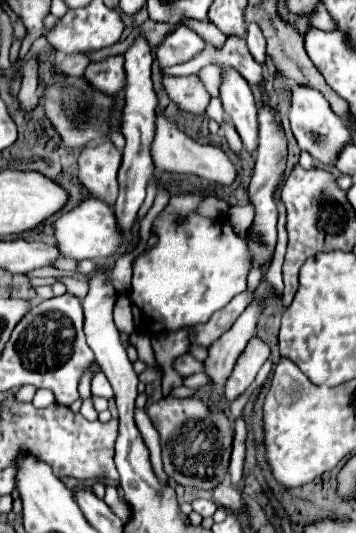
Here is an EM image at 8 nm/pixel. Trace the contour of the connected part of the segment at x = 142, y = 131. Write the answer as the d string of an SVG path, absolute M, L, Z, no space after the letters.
M137 36L129 50L125 52L125 72L127 72L127 88L125 88L125 110L123 110L123 136L127 140L123 148L123 162L119 168L119 198L115 202L115 218L119 220L119 228L131 228L137 216L137 210L145 198L145 186L153 174L153 158L151 158L151 138L155 134L155 108L157 96L151 84L151 64L153 50L145 36Z

